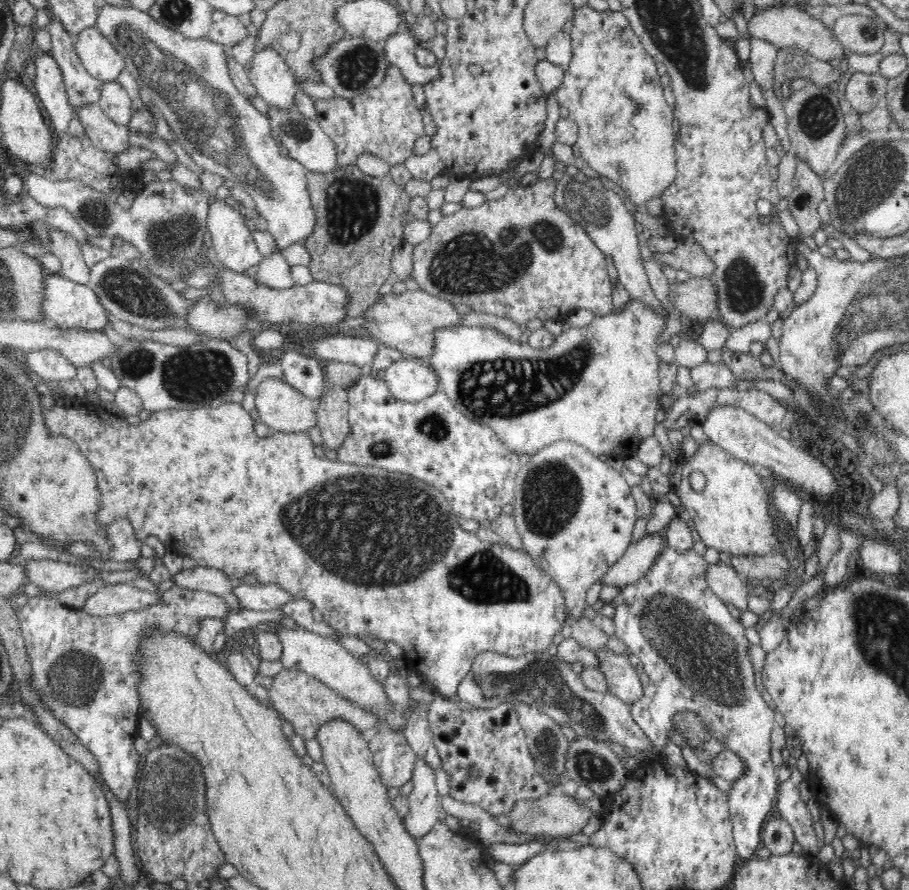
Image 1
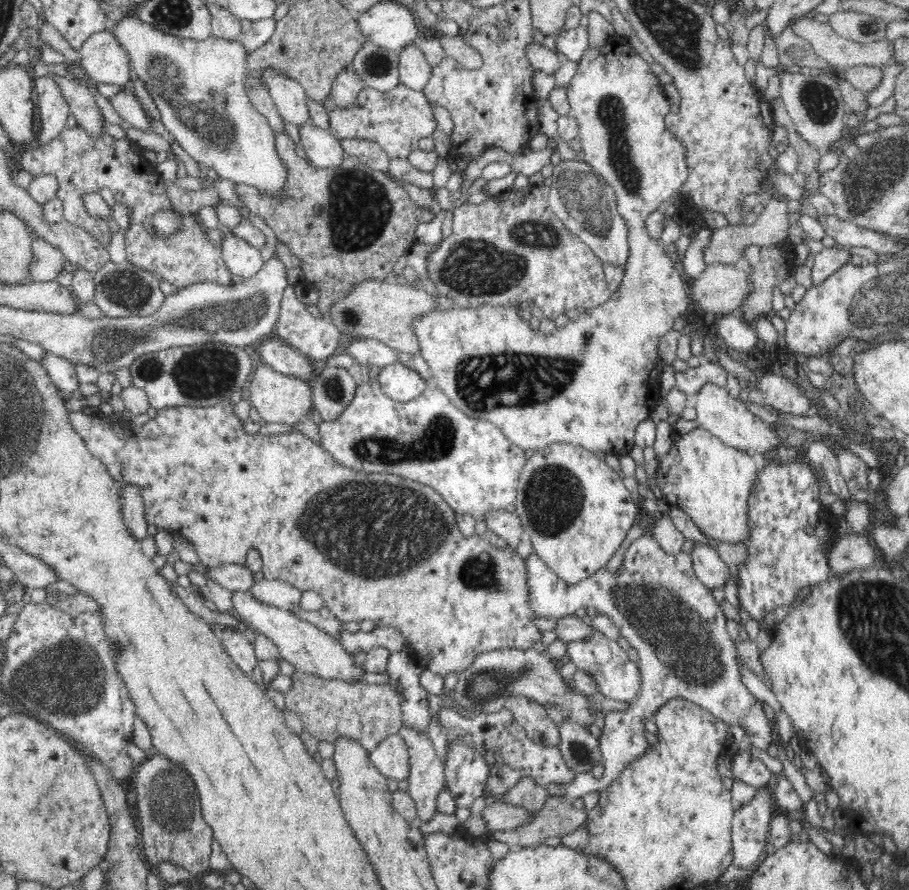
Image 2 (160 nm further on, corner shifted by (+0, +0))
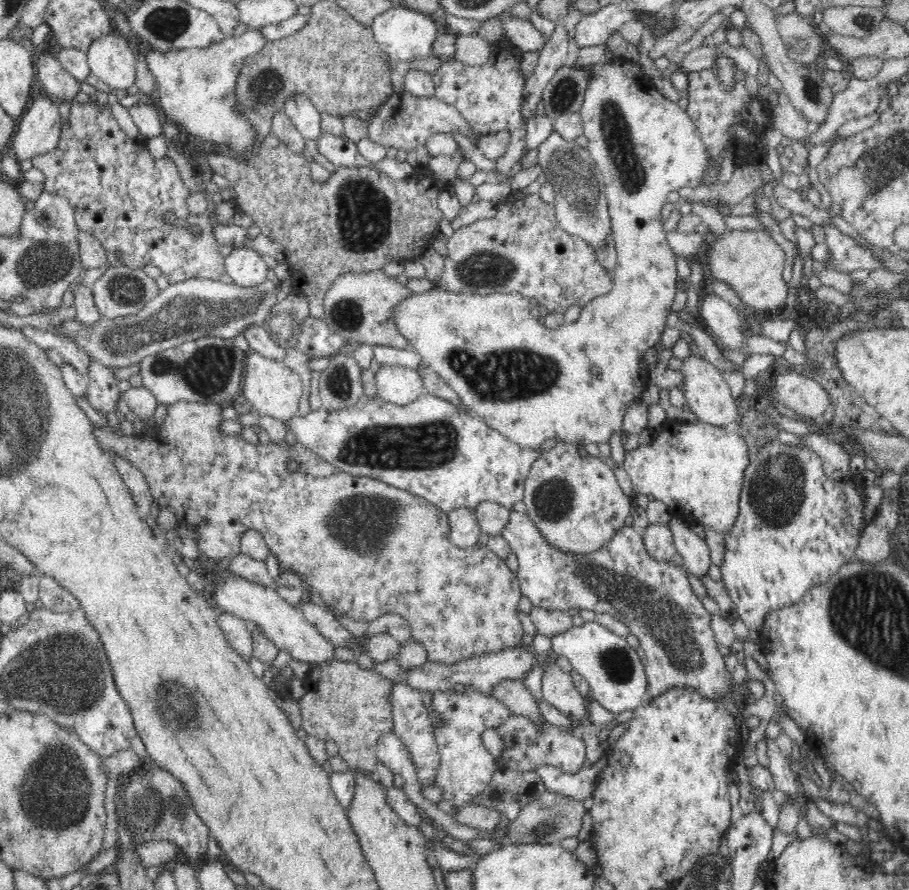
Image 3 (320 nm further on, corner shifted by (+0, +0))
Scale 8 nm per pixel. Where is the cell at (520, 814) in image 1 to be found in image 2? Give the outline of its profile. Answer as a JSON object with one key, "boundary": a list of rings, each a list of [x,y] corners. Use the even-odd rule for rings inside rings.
{"boundary":[[[496,802],[492,805],[487,804],[481,811],[481,817],[484,819],[486,828],[490,832],[504,831],[522,827],[522,825],[536,816],[536,812],[528,812],[521,806],[513,804]]]}

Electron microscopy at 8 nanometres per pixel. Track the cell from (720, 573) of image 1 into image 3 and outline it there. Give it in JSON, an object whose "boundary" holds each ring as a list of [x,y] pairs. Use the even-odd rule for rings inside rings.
{"boundary":[[[678,518],[669,521],[673,543],[678,554],[683,558],[684,568],[698,578],[708,575],[712,559],[705,540],[686,527],[684,521],[680,522]]]}

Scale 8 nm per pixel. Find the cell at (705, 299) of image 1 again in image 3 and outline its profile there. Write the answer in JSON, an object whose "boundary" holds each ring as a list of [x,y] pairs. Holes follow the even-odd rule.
{"boundary":[[[731,230],[724,232],[721,238],[712,240],[710,245],[710,255],[704,262],[710,268],[713,280],[718,279],[729,284],[744,306],[752,306],[763,315],[780,311],[788,296],[788,283],[782,277],[786,256],[768,231]]]}

